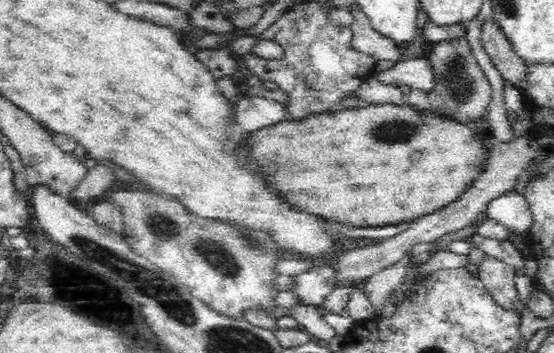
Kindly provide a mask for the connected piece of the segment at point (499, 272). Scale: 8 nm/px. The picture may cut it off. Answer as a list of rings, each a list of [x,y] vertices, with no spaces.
[[[485,256],[483,262],[479,264],[479,278],[487,292],[499,303],[500,307],[513,309],[521,315],[521,301],[519,301],[513,281],[516,274],[515,267],[491,256]]]

